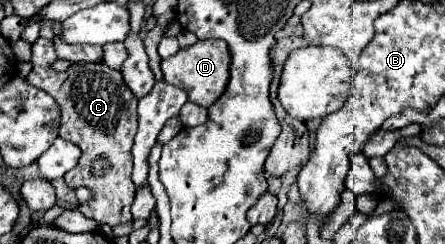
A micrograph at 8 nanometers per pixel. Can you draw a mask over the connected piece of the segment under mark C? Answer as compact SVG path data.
M39 37L33 43L33 71L27 81L33 87L49 93L61 107L61 129L59 137L81 147L83 155L79 163L65 175L69 187L87 187L91 199L79 205L79 211L99 223L111 227L129 223L131 205L135 199L135 183L131 181L131 145L137 133L137 97L125 85L121 71L115 71L99 63L77 63L65 73L51 67L57 59L51 39Z

